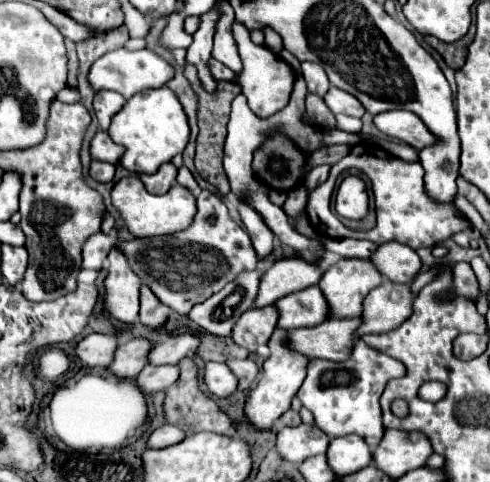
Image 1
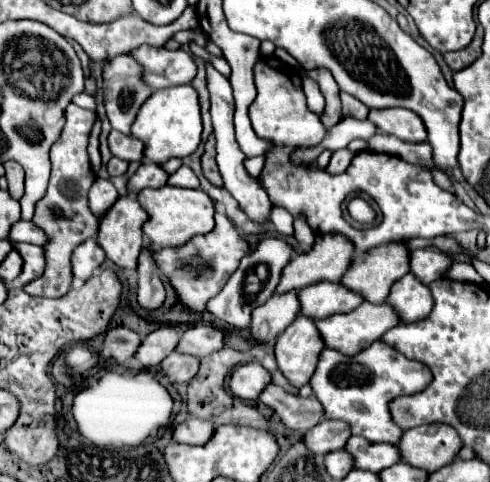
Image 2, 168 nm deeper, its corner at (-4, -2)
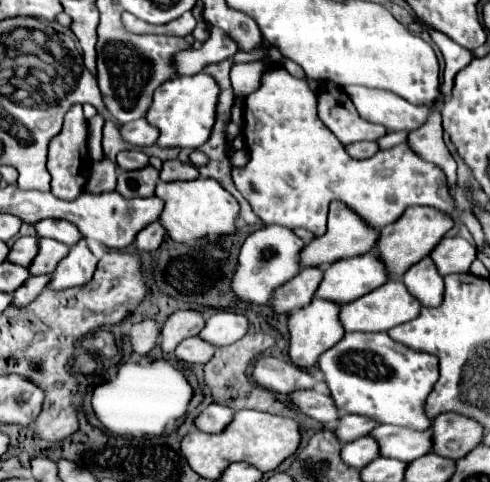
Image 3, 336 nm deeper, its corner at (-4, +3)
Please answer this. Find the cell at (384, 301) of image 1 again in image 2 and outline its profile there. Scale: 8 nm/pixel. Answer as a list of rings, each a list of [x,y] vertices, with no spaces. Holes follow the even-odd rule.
[[[410,273],[392,285],[388,303],[396,307],[396,313],[400,315],[400,323],[416,323],[432,311],[430,289]]]

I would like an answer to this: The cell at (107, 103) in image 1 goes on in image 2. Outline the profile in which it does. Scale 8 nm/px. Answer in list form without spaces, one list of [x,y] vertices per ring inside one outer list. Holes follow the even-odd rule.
[[[118,55],[104,67],[104,107],[112,129],[130,133],[130,125],[150,93],[152,89],[140,79],[140,65],[130,55]]]

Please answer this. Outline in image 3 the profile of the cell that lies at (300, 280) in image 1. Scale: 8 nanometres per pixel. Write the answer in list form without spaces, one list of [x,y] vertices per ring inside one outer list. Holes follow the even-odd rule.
[[[332,202],[330,214],[328,214],[328,230],[324,236],[314,238],[302,250],[300,266],[322,266],[322,264],[332,264],[336,260],[342,260],[342,258],[350,258],[350,256],[370,252],[376,246],[378,236],[380,236],[380,232],[372,230],[372,226],[368,226],[354,210],[344,206],[344,202]]]

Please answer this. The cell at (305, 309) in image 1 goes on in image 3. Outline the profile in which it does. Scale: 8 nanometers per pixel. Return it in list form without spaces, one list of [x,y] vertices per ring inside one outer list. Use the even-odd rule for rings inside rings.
[[[366,252],[334,262],[330,268],[326,268],[324,280],[316,290],[316,296],[348,304],[376,290],[388,278],[390,274],[386,272],[380,256],[376,252]]]

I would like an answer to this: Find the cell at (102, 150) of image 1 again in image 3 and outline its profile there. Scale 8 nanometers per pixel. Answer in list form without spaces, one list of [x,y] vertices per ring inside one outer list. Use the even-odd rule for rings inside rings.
[[[144,118],[128,122],[120,128],[120,134],[124,140],[128,140],[134,146],[152,146],[156,144],[156,138],[160,136],[152,124],[148,124]]]

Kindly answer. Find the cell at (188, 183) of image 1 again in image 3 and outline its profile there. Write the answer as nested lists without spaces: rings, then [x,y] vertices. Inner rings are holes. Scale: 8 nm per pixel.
[[[166,160],[160,172],[160,180],[174,182],[174,180],[196,180],[198,168],[192,164],[184,164],[180,160]]]

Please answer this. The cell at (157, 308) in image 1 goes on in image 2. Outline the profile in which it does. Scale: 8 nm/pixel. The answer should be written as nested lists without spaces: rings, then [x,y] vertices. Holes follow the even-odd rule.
[[[148,249],[138,259],[138,303],[146,311],[154,311],[164,303],[164,285],[158,277],[152,251]]]

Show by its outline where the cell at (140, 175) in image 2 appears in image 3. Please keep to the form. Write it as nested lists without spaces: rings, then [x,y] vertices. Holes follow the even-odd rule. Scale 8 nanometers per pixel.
[[[146,166],[140,170],[130,170],[130,172],[120,172],[118,182],[116,182],[116,192],[122,194],[124,198],[146,198],[152,196],[156,190],[156,184],[160,180],[160,172],[154,166]]]

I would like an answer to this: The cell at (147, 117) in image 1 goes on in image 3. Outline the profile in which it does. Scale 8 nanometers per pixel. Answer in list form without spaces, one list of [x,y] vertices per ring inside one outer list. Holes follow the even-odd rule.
[[[198,72],[194,76],[174,76],[172,80],[164,82],[154,92],[154,102],[146,114],[146,120],[160,130],[158,146],[178,146],[178,148],[200,148],[212,132],[212,126],[216,122],[216,106],[218,106],[220,86],[218,82],[206,74]]]

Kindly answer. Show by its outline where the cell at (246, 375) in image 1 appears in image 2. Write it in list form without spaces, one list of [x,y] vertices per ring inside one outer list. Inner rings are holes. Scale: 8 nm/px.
[[[274,383],[264,387],[258,401],[274,409],[288,429],[306,431],[322,419],[322,405],[314,397],[302,399],[300,395],[292,395]]]

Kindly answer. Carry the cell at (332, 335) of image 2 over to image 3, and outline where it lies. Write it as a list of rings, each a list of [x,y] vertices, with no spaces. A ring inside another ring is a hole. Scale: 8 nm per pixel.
[[[388,280],[384,286],[376,288],[374,292],[354,300],[354,302],[348,302],[342,312],[340,312],[340,322],[344,326],[346,332],[352,332],[352,330],[360,330],[360,332],[386,332],[398,324],[404,324],[412,318],[416,318],[420,314],[418,310],[418,302],[416,298],[412,298],[412,294],[408,294],[406,286],[402,280]]]

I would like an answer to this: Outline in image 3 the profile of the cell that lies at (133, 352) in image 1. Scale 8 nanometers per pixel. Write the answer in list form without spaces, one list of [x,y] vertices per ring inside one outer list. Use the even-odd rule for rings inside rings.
[[[180,310],[174,312],[162,326],[160,332],[160,348],[164,352],[174,352],[174,348],[190,338],[190,336],[198,336],[200,330],[204,328],[204,314],[198,310]]]

